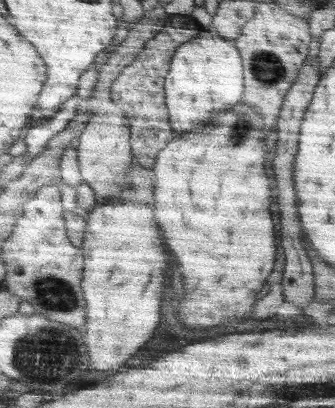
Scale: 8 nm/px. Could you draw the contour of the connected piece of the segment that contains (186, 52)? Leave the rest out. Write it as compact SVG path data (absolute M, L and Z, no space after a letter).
M204 29L197 39L179 47L171 65L166 96L177 137L213 127L213 119L219 117L219 113L235 109L245 98L246 64L235 39Z

